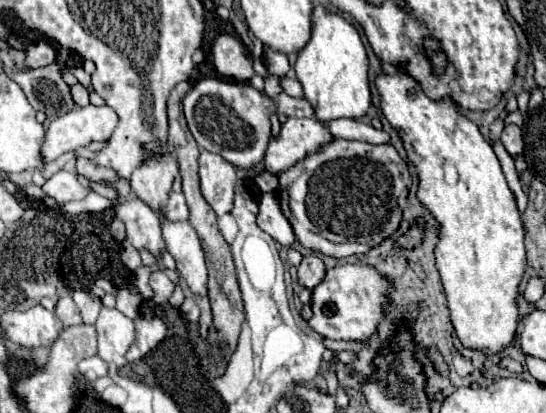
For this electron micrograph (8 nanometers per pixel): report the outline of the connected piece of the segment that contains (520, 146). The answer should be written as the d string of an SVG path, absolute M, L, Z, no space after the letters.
M516 125L504 127L500 141L502 141L502 145L506 147L506 151L508 151L512 157L522 155L522 151L524 151L524 141L522 141L522 133L520 133L520 129L518 129Z

